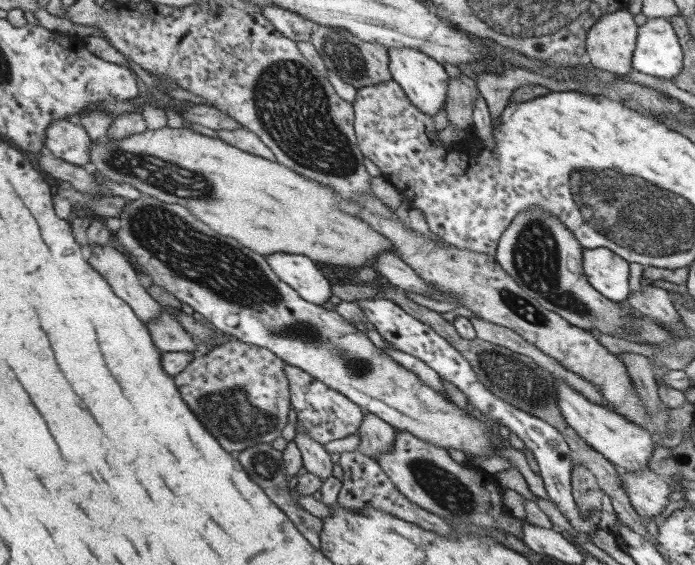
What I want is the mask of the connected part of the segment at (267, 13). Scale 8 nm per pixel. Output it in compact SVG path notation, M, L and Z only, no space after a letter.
M274 5L263 7L262 16L281 36L285 36L285 38L289 38L295 43L299 42L299 40L309 41L310 35L314 32L315 24Z

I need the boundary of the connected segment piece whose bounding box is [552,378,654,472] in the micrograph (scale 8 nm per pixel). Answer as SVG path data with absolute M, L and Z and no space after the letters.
M552 378L552 385L555 389L559 411L561 411L565 423L591 448L603 455L617 468L624 469L625 472L647 469L647 462L650 462L654 446L647 430L636 426L633 422L628 422L609 408L591 404L589 400L581 397L558 379Z

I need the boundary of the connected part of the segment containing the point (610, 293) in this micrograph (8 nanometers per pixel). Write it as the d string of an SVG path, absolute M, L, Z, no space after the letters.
M583 248L581 268L585 278L601 296L611 302L622 302L629 294L628 262L608 248Z

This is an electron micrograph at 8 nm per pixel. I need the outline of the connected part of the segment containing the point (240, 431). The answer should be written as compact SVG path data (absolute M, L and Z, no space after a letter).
M229 340L207 349L207 354L197 354L184 370L173 375L172 382L181 394L181 400L195 414L195 419L217 440L217 444L232 454L256 444L270 444L280 436L289 412L290 396L284 363L267 348L241 341Z

